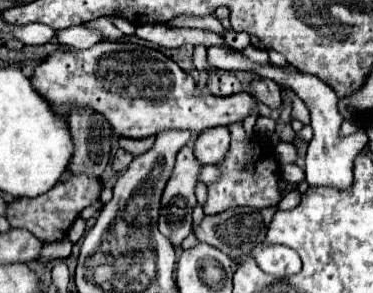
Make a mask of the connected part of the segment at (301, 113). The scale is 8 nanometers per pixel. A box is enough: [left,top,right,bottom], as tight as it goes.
[284,90,310,125]

